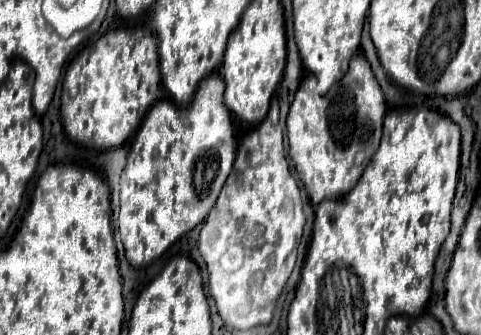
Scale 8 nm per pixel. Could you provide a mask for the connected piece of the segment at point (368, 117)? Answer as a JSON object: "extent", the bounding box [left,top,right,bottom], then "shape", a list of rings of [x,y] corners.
{"extent":[286,54,384,206],"shape":[[[362,54],[352,58],[348,74],[330,90],[330,94],[320,96],[316,92],[314,76],[302,80],[286,120],[288,154],[314,206],[322,200],[344,198],[356,186],[370,158],[378,150],[384,114],[384,94]]]}

